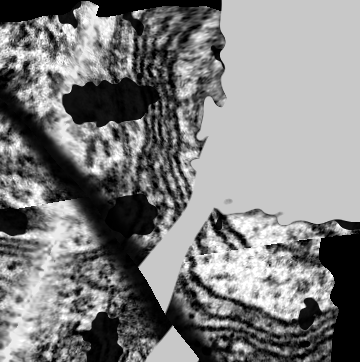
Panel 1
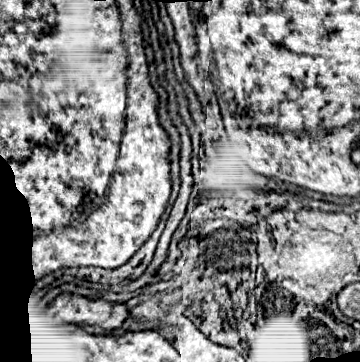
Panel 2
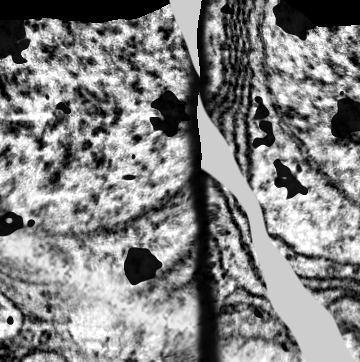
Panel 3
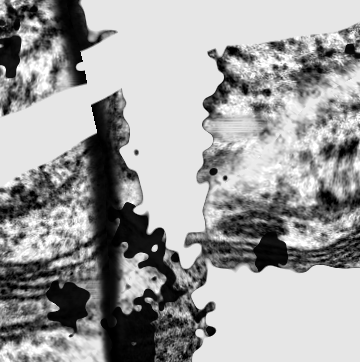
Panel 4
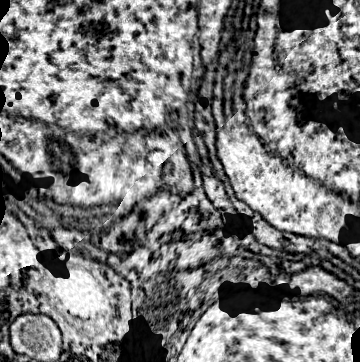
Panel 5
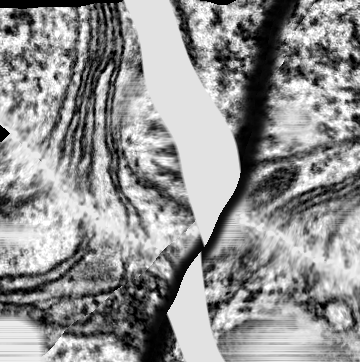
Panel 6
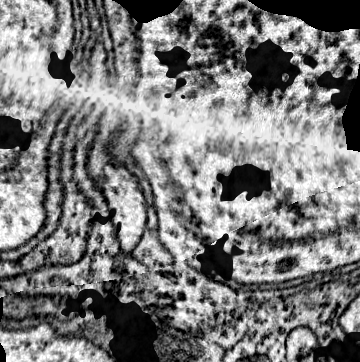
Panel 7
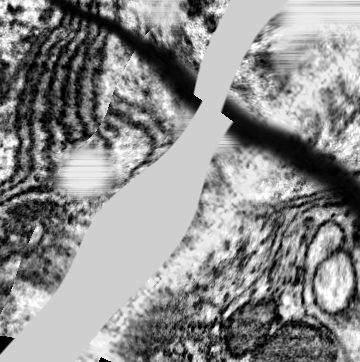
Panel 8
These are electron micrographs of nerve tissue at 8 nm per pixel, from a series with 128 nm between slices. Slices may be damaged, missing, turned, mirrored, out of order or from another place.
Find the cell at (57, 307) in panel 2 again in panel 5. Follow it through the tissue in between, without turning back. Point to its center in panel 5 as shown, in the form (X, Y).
(315, 280)

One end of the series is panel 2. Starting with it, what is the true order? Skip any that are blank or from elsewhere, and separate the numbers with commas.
2, 5, 3, 1, 4, 6, 7, 8

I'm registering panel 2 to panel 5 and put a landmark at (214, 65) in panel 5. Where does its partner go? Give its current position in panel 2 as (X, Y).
(177, 99)

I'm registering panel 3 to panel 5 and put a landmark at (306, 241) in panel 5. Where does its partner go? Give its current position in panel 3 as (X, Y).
(331, 262)

